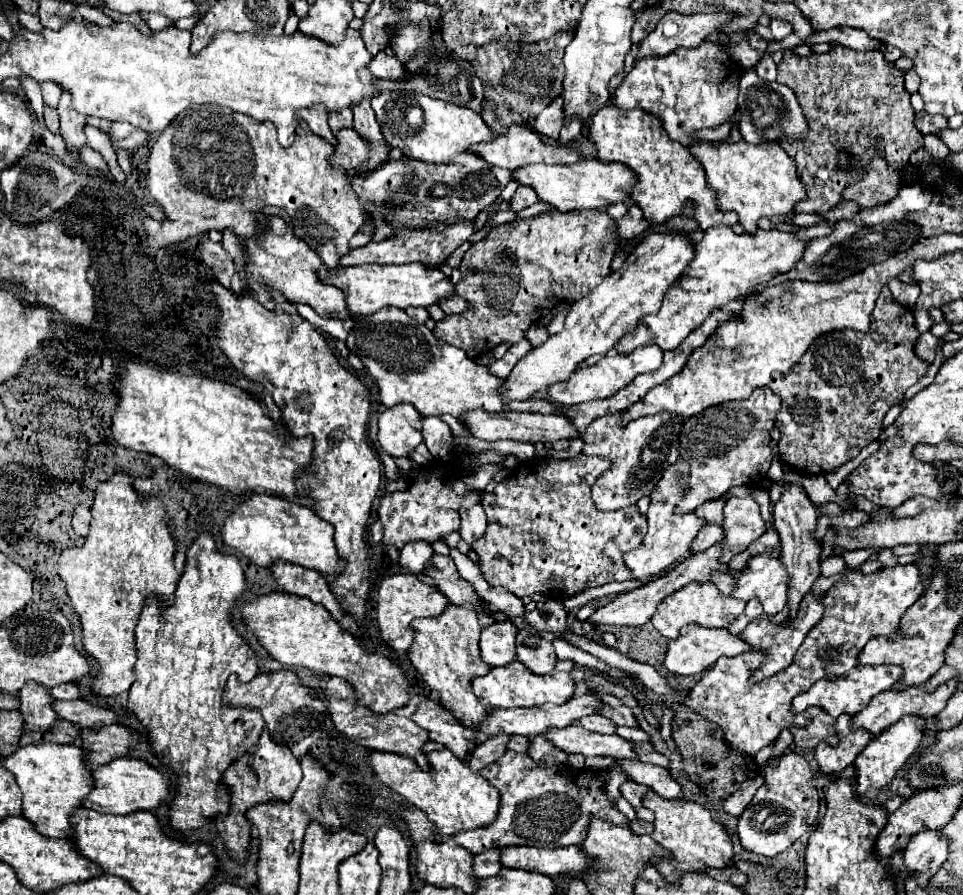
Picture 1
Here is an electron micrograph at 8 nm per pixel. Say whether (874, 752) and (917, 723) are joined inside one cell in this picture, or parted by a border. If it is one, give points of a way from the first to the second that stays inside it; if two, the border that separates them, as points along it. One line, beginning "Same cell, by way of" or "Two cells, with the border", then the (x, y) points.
Same cell, by way of (876, 752)

